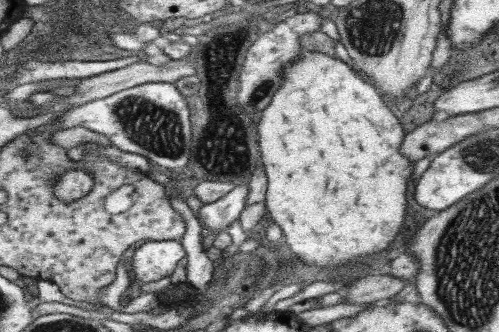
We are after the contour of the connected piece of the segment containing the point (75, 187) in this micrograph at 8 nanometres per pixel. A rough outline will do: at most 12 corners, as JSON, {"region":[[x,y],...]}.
{"region":[[68,169],[55,182],[60,201],[86,197],[93,190],[88,171]]}

